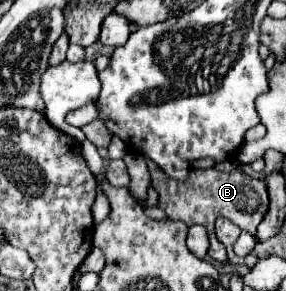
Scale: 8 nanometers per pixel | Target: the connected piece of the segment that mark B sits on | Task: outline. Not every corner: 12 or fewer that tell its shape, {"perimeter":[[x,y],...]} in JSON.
{"perimeter":[[149,164],[159,208],[209,232],[209,258],[227,262],[213,224],[251,236],[269,208],[263,180],[191,170],[171,180]]}

